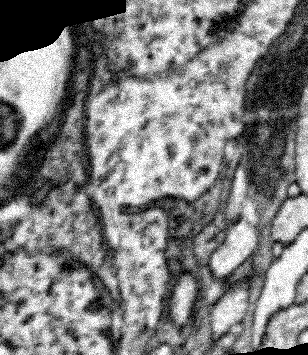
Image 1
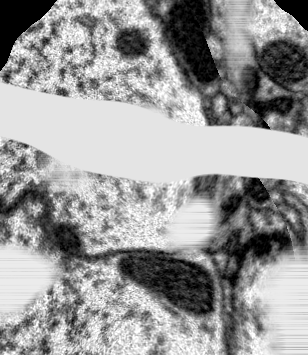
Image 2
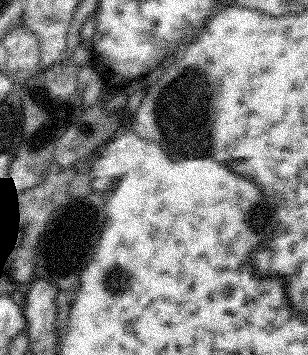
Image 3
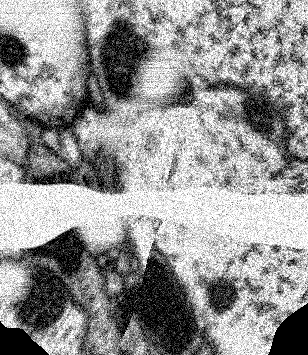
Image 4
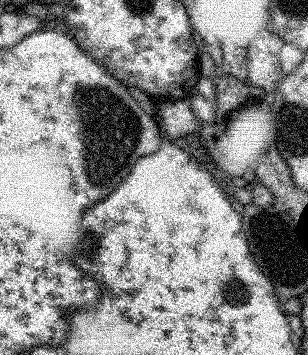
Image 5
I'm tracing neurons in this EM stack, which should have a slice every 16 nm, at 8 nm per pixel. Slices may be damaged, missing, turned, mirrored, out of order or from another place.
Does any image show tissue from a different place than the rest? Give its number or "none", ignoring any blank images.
1

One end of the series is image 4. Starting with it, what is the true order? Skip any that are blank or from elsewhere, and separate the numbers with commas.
4, 5, 3, 2

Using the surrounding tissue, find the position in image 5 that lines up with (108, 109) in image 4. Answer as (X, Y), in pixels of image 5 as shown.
(155, 125)

